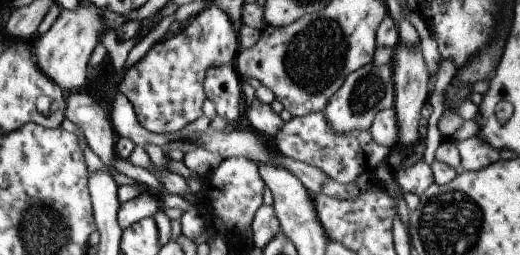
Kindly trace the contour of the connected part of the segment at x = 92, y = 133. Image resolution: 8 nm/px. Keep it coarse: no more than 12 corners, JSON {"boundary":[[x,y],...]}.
{"boundary":[[70,92],[65,119],[117,186],[135,185],[113,166],[117,135],[109,116],[87,94]]}

